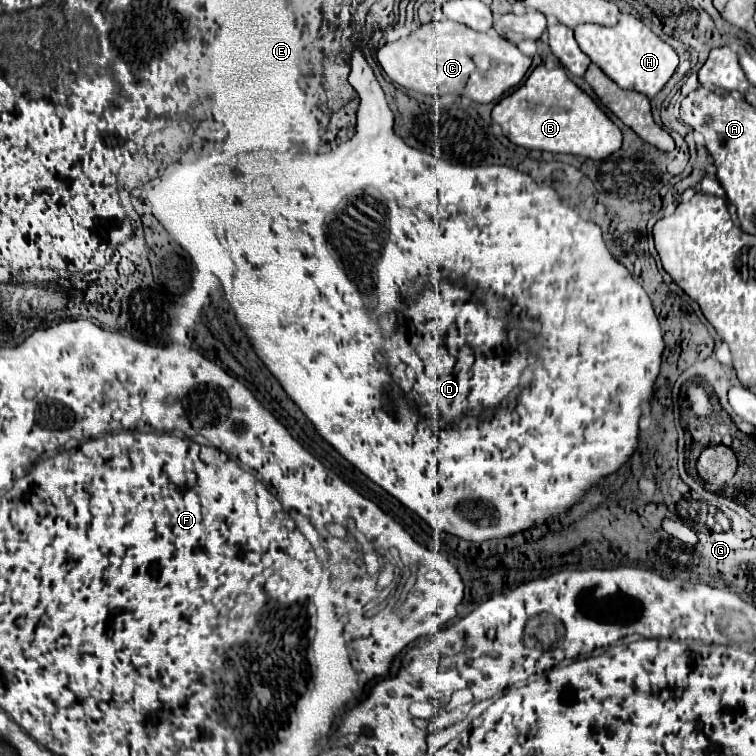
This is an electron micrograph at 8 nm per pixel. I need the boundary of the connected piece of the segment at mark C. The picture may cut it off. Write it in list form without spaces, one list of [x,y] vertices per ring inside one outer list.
[[[442,19],[418,27],[408,37],[382,45],[378,49],[378,63],[384,73],[404,89],[436,97],[464,95],[476,103],[490,103],[520,85],[532,59],[522,55],[514,43],[504,41],[494,30],[493,23],[488,31],[474,31],[466,25]]]

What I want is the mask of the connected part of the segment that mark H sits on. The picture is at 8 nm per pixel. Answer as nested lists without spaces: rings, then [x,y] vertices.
[[[622,15],[614,27],[596,23],[578,25],[574,27],[574,37],[590,61],[596,63],[616,85],[644,93],[650,99],[668,83],[678,67],[676,51],[632,15]]]

